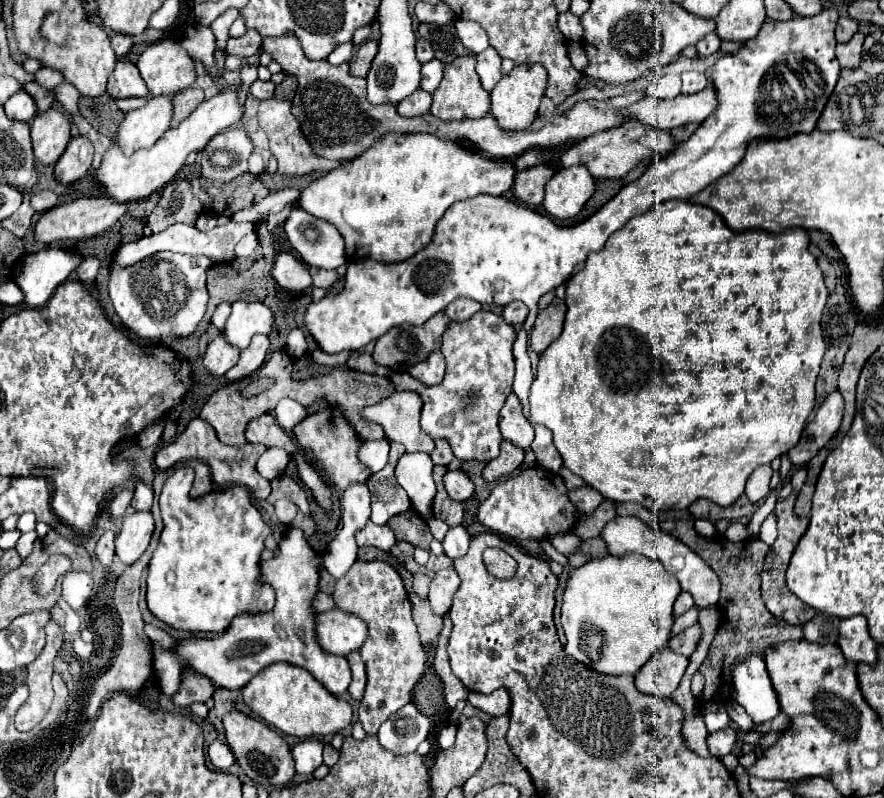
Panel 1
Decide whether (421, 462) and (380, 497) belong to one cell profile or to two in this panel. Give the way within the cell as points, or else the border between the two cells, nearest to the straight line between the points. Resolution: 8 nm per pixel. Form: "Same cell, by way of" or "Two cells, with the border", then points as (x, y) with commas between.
Two cells, with the border (406, 453), (399, 458), (394, 475), (397, 482), (407, 492), (412, 509)

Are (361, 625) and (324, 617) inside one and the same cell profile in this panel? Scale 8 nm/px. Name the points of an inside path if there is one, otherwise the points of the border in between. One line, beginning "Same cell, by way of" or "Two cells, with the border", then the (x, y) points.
Same cell, by way of (338, 629)

